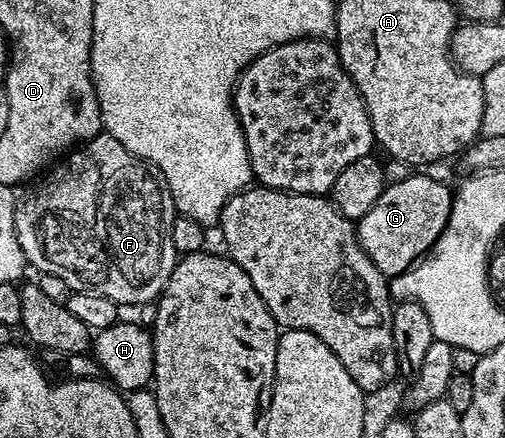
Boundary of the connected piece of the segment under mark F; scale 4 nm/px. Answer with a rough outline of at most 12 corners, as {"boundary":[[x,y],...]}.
{"boundary":[[118,138],[22,200],[29,265],[120,306],[161,295],[161,181]]}

